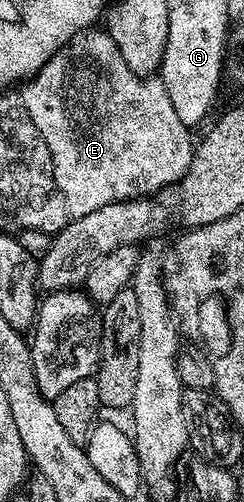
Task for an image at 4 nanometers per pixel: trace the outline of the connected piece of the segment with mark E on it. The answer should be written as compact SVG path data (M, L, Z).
M104 30L96 31L79 32L72 43L64 45L60 51L52 55L46 62L46 66L42 66L42 70L38 70L35 76L27 81L22 88L24 105L26 110L30 110L30 118L34 118L34 126L38 126L38 130L50 150L54 182L66 202L69 217L72 218L91 214L93 210L98 210L102 206L110 206L116 200L148 198L163 188L170 188L179 184L190 166L194 151L193 133L184 125L182 118L178 118L178 114L174 111L174 105L170 103L170 94L166 94L164 83L158 78L145 78L134 74L134 70L130 70L130 66L126 66L126 58L122 58L122 54L118 54L118 46L112 41L111 35Z

